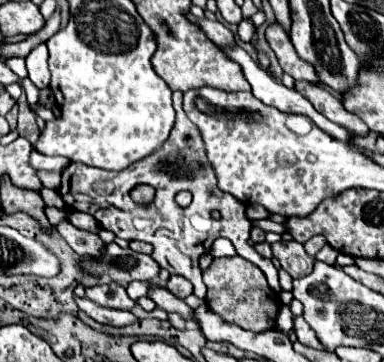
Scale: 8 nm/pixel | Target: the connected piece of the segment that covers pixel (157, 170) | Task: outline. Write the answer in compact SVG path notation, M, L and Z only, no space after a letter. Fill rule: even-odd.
M174 93L172 95L174 99L174 109L176 109L176 121L174 121L174 127L170 131L170 137L168 141L164 143L164 147L156 153L152 153L152 157L146 157L146 161L138 161L136 165L130 165L128 169L122 169L122 171L104 171L104 169L98 169L98 167L88 167L84 163L70 163L64 173L62 173L62 185L60 185L60 195L64 199L64 203L70 207L70 209L76 209L76 211L84 211L84 213L90 213L92 217L96 217L96 221L104 227L104 229L110 229L116 233L116 237L120 239L126 239L126 241L144 241L144 243L150 243L154 247L154 253L152 257L156 259L156 263L164 269L168 269L170 273L176 273L176 275L182 275L186 277L192 285L194 285L194 295L198 297L206 297L206 285L202 281L202 271L198 267L198 257L208 253L214 239L218 237L226 237L234 243L236 251L240 257L246 257L248 261L252 261L254 265L258 265L266 279L268 279L268 285L280 293L280 283L278 283L278 269L272 265L270 259L258 255L254 251L254 247L250 245L250 227L252 223L248 221L248 217L244 215L244 209L246 205L236 201L236 197L232 197L230 193L222 193L220 189L216 189L216 177L212 177L212 169L208 169L208 159L204 157L204 147L200 141L188 141L188 135L190 131L196 131L196 129L188 129L188 115L184 113L182 109L182 93ZM140 183L146 183L146 185L152 185L156 189L156 197L154 201L148 205L148 207L140 207L136 205L132 199L130 199L130 189L140 185ZM178 191L192 191L192 203L188 207L180 207L176 201L174 201L174 195ZM218 209L222 213L222 219L212 219L212 211Z

